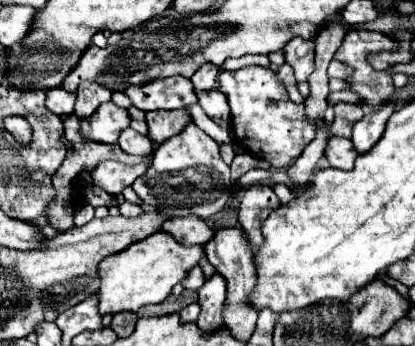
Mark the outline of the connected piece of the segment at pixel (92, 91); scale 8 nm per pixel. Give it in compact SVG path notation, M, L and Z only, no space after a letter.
M83 81L77 89L77 103L75 103L75 115L79 119L89 117L101 103L111 99L111 91L95 81Z

